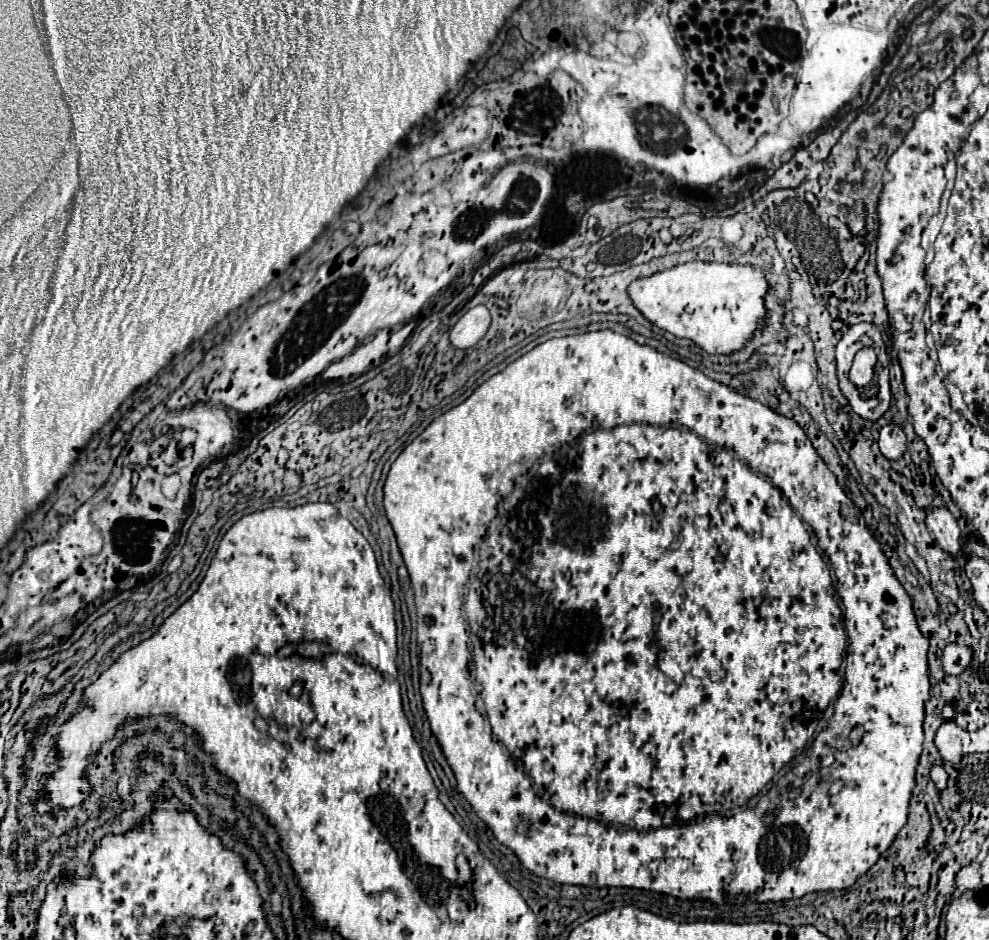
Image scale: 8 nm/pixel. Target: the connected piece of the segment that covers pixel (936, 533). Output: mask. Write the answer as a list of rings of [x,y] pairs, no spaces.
[[[946,507],[944,509],[932,509],[926,517],[926,527],[942,551],[946,551],[952,557],[964,555],[964,545],[960,539],[960,527],[958,527],[954,515]]]

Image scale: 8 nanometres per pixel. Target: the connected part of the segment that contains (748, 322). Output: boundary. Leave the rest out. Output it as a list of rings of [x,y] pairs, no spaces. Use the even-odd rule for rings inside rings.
[[[692,261],[684,265],[676,265],[668,271],[660,271],[652,277],[642,277],[630,283],[628,295],[634,301],[634,307],[642,311],[642,315],[658,325],[664,331],[670,331],[676,337],[692,339],[698,347],[702,347],[708,353],[722,353],[728,355],[732,351],[742,349],[748,339],[752,337],[754,329],[760,327],[760,319],[764,317],[764,293],[768,289],[768,283],[762,275],[762,271],[754,269],[752,265],[734,265],[734,263],[704,263],[704,261]]]

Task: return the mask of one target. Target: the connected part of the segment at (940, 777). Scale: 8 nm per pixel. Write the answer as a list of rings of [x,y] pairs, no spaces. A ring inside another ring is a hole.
[[[934,765],[934,767],[932,767],[930,777],[932,777],[932,781],[934,781],[934,785],[936,785],[936,789],[938,789],[938,791],[944,791],[944,789],[946,789],[948,773],[944,771],[944,767],[942,767],[942,765]]]

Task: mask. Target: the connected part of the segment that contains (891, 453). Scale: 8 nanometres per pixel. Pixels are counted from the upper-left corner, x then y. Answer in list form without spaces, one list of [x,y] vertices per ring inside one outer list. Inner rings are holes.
[[[880,429],[878,445],[886,459],[900,459],[906,451],[906,435],[902,429]]]

